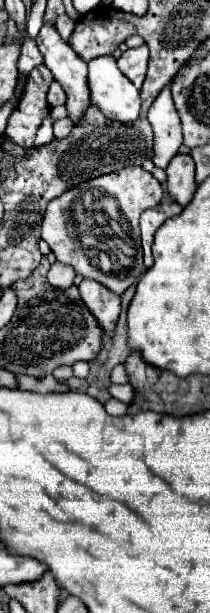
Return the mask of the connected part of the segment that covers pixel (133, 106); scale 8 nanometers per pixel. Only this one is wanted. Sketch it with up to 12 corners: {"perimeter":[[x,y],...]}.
{"perimeter":[[113,55],[89,61],[91,103],[107,119],[141,119],[137,87]]}

